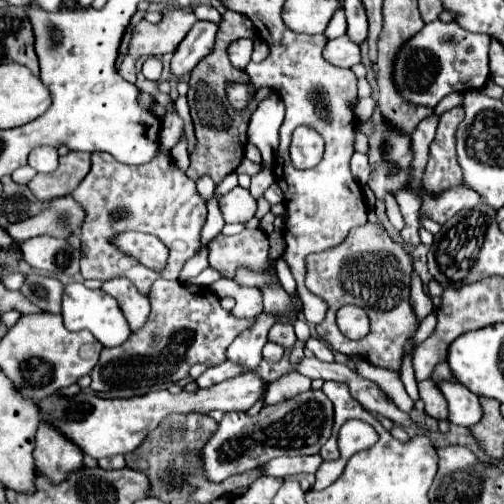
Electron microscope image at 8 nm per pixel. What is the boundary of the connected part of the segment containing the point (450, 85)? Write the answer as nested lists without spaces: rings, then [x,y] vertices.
[[[431,21],[399,51],[395,61],[395,83],[407,101],[435,107],[445,95],[453,91],[473,91],[481,89],[487,83],[489,47],[489,35],[469,33],[453,21]]]

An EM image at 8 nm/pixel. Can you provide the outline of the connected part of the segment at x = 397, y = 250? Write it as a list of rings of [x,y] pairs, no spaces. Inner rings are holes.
[[[367,223],[363,227],[355,227],[341,245],[321,253],[311,253],[309,257],[305,257],[305,263],[307,289],[323,297],[329,305],[327,317],[317,325],[319,337],[339,353],[345,353],[349,357],[361,355],[371,365],[399,371],[405,341],[415,335],[419,325],[417,315],[409,305],[409,275],[413,271],[413,265],[411,255],[405,251],[405,247],[395,243],[381,225]],[[343,305],[357,305],[365,309],[371,321],[369,335],[353,341],[339,331],[335,313]]]

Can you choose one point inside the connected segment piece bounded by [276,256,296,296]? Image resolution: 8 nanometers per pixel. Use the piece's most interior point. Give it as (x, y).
(284, 274)

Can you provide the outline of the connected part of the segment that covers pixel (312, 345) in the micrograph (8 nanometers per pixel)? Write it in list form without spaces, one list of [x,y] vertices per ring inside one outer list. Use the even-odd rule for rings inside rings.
[[[309,337],[309,349],[315,353],[315,357],[317,359],[321,359],[321,361],[333,361],[333,353],[331,353],[331,349],[321,341],[321,339],[313,339],[313,337]]]

